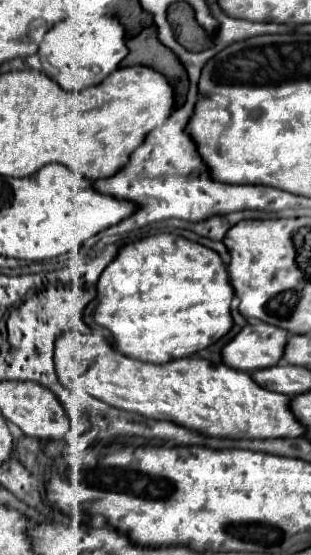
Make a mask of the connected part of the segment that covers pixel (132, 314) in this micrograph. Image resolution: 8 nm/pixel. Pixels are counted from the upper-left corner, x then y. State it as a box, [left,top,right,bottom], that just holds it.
[93,234,233,364]

